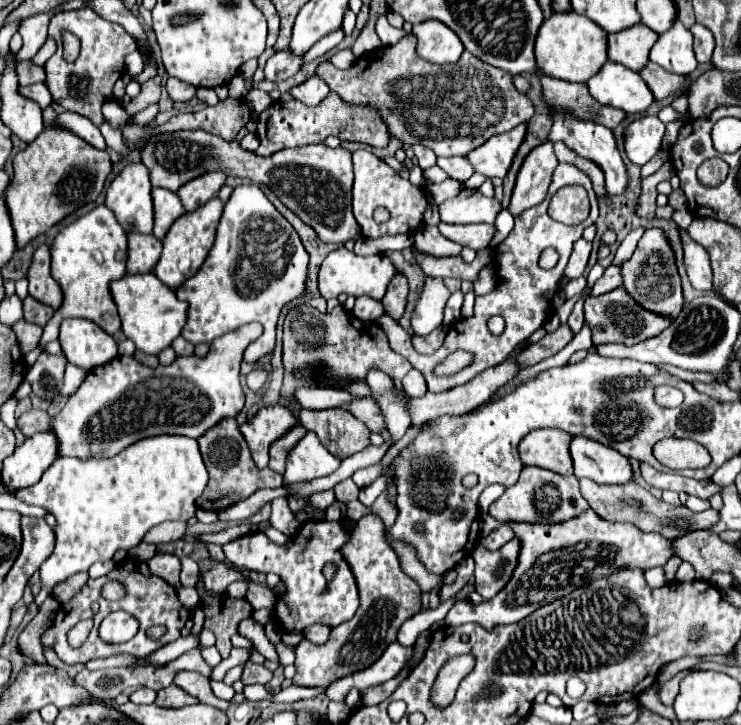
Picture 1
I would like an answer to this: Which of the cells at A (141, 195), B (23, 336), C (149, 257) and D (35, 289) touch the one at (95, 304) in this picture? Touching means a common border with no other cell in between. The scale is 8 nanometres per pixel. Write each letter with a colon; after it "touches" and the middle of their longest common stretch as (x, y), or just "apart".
A: touches (116, 219)
B: touches (41, 335)
C: touches (127, 254)
D: touches (55, 279)

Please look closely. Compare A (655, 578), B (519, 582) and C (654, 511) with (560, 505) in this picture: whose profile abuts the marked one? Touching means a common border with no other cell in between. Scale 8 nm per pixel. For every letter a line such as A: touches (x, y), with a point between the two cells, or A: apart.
A: apart
B: touches (550, 523)
C: touches (582, 494)

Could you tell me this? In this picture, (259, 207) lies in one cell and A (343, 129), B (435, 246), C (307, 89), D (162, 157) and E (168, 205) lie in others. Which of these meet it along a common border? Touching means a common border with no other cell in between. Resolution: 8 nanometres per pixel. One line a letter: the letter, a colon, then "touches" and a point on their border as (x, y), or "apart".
A: apart
B: apart
C: apart
D: touches (251, 182)
E: apart

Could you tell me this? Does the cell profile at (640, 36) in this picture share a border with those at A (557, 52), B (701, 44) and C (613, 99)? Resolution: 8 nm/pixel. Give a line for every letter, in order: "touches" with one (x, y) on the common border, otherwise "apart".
A: touches (607, 47)
B: apart
C: touches (624, 66)

